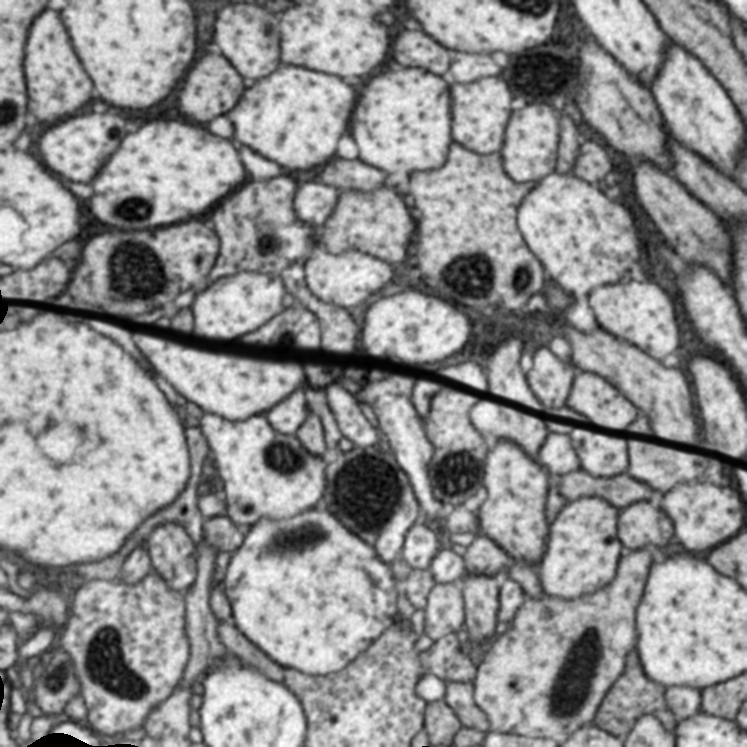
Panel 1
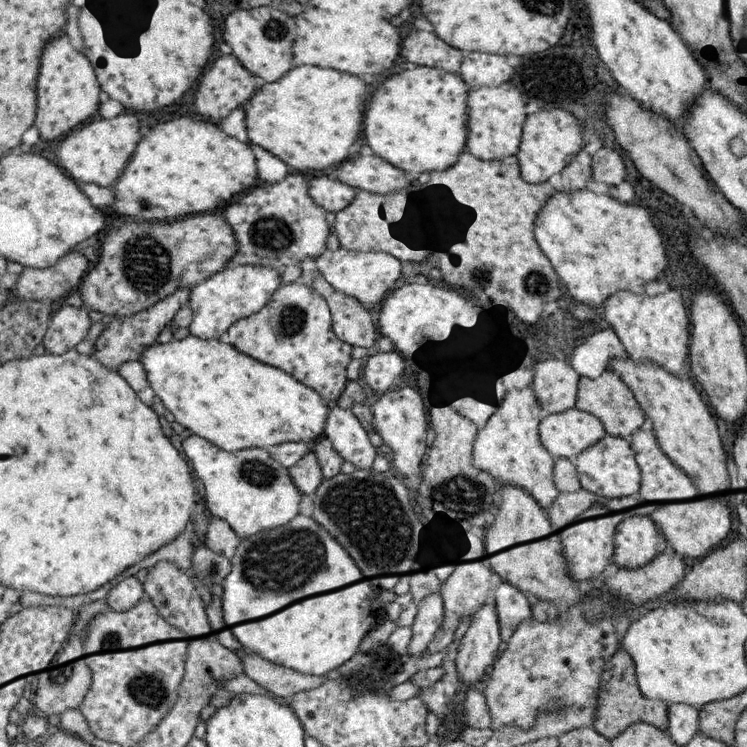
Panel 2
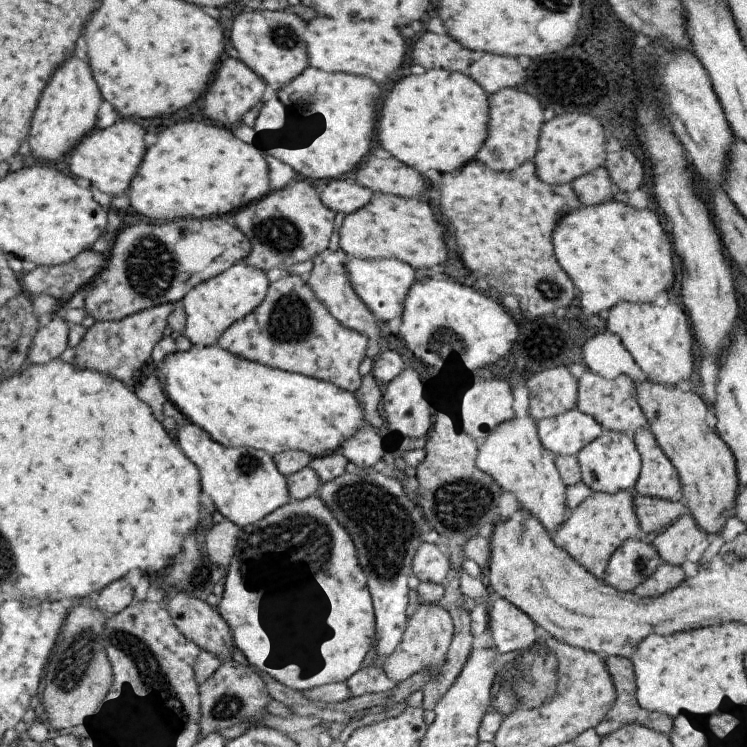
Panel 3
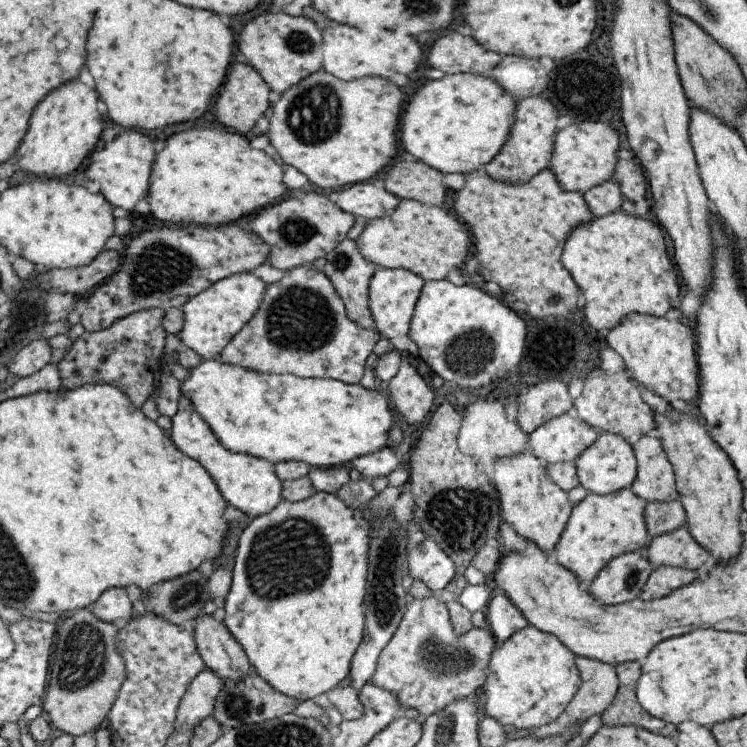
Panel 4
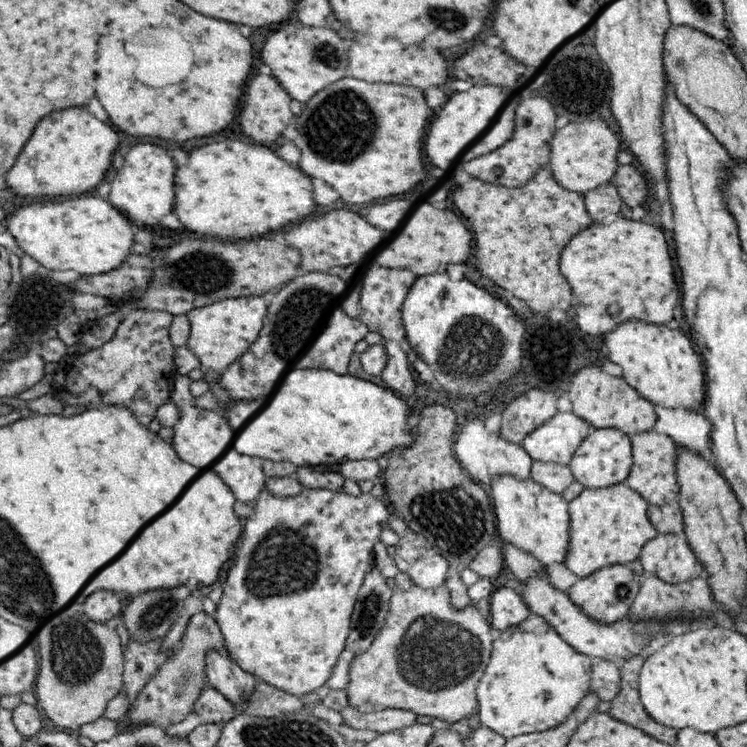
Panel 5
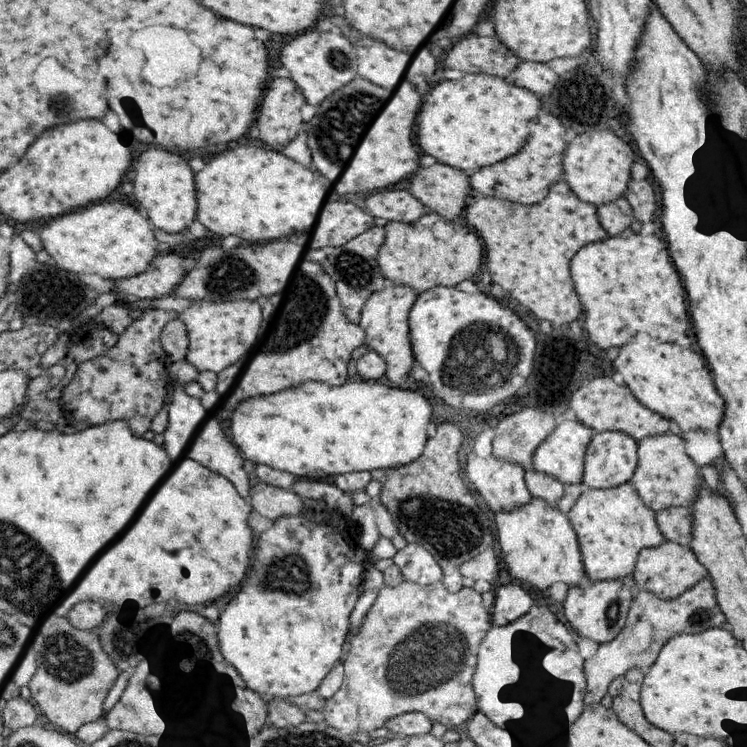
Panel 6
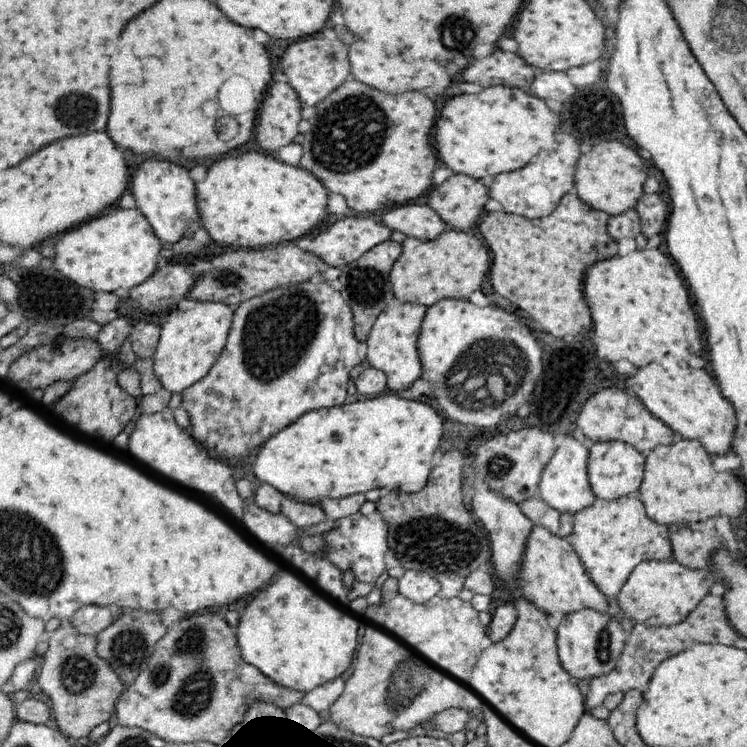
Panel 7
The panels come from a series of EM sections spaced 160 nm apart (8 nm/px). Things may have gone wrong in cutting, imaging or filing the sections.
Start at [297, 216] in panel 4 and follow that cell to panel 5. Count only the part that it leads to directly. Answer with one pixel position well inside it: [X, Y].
[341, 238]

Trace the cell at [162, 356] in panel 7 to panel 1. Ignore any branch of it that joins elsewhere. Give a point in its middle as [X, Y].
[234, 306]

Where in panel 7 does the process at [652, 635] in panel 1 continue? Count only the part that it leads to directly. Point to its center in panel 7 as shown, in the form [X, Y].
[706, 697]

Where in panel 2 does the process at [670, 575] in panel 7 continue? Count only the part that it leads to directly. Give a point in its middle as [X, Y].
[692, 527]

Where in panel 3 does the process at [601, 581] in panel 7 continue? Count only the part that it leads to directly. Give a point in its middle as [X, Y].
[590, 536]

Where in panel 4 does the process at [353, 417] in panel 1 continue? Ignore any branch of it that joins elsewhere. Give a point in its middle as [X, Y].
[382, 463]

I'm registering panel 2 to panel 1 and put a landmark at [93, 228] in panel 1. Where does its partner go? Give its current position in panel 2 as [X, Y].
[96, 221]

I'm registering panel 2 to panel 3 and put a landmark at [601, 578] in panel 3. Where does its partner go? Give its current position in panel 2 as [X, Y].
[599, 570]

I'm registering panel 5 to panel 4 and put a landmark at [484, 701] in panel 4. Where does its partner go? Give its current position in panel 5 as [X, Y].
[482, 700]

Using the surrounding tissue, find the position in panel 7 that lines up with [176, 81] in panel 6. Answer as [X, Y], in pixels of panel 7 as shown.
[170, 81]

